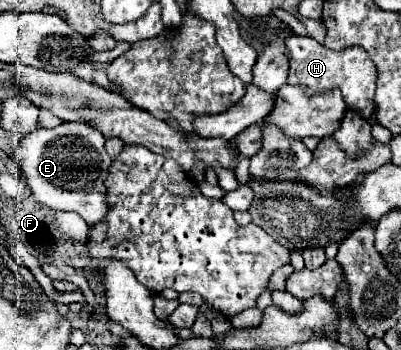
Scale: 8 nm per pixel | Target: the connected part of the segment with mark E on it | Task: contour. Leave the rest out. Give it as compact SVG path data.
M60 124L52 130L30 132L18 146L20 172L38 202L64 212L76 212L88 226L96 226L108 214L104 178L110 168L110 156L104 150L104 136L86 124Z

